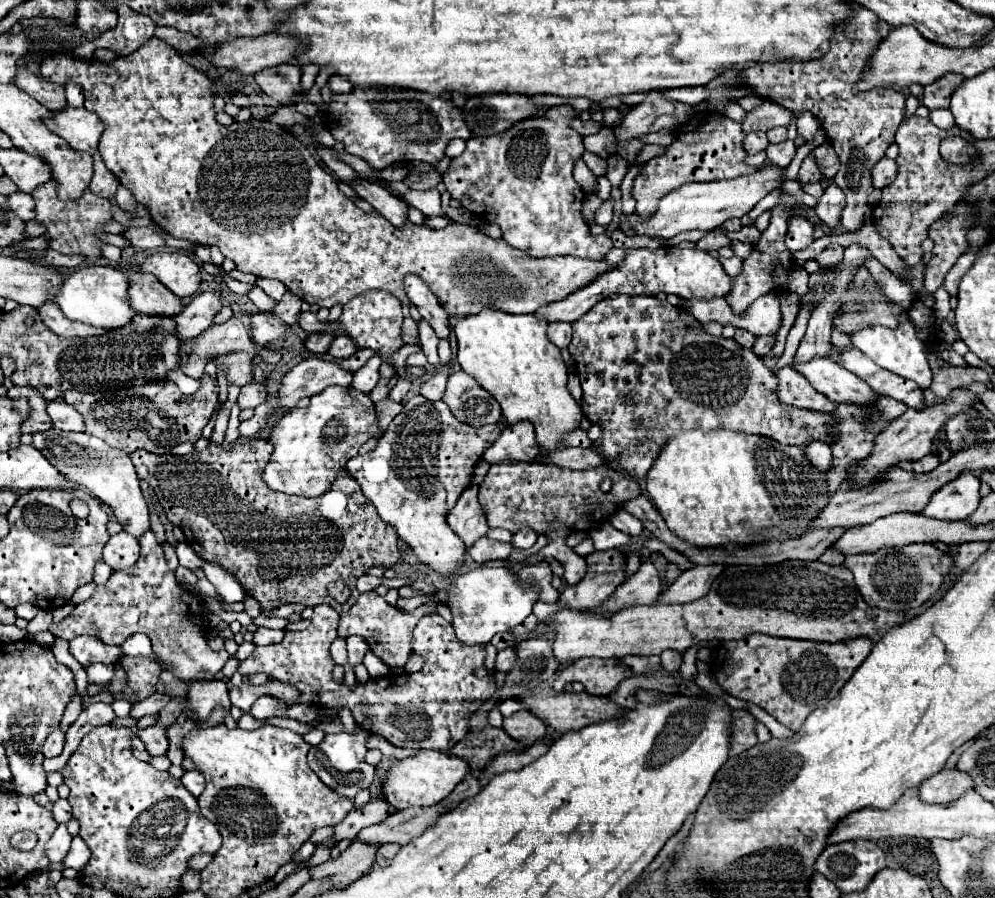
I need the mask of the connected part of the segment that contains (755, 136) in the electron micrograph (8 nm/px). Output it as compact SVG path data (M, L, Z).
M763 131L749 133L749 135L745 135L745 139L743 139L743 149L747 151L747 155L759 153L759 151L763 151L767 145L769 145L769 141L767 141L767 135L765 135Z

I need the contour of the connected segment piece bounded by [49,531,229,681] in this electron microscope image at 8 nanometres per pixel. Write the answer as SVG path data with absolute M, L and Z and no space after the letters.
M153 531L145 533L139 541L141 545L141 557L135 565L131 565L129 569L121 569L121 571L113 571L109 581L105 585L97 585L95 593L91 599L75 605L75 609L71 611L69 617L65 617L61 623L55 623L49 627L49 631L55 637L61 637L65 641L71 641L75 635L93 635L97 639L101 639L107 645L121 645L127 637L131 637L133 633L145 633L151 639L153 645L153 653L159 655L167 665L169 671L183 679L183 681L191 681L197 677L197 673L201 671L209 671L209 673L219 673L221 667L227 663L229 653L227 651L211 651L207 647L207 639L201 631L201 603L195 595L191 595L189 591L185 591L177 579L175 573L169 571L163 549L157 545Z

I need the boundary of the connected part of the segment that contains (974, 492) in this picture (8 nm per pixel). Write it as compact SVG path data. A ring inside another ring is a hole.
M965 471L933 493L921 515L933 519L967 519L979 505L979 479Z

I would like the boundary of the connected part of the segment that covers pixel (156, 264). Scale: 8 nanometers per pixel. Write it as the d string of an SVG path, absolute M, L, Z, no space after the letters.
M157 251L149 255L141 273L155 275L177 297L193 297L201 285L201 267L187 253Z

